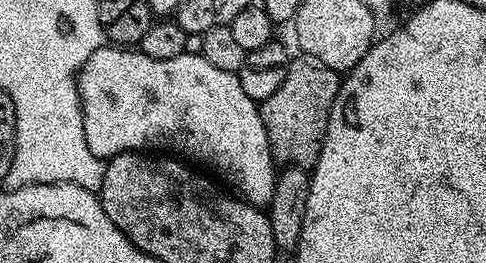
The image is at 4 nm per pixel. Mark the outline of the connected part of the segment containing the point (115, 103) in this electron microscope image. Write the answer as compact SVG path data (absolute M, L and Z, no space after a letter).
M105 46L94 50L94 54L90 54L90 58L81 66L76 78L76 88L80 91L80 105L84 115L86 144L90 146L90 150L94 155L101 158L111 158L123 152L144 152L145 150L156 150L152 148L169 148L172 151L169 153L175 154L193 165L205 164L209 168L207 171L213 177L221 176L229 184L227 187L235 195L248 204L252 204L255 208L264 208L274 198L274 186L276 185L278 168L272 158L270 142L266 138L266 126L260 117L257 101L252 100L250 94L246 94L246 90L242 90L242 82L237 73L218 70L218 66L210 66L210 62L206 62L206 58L199 54L185 54L178 58L166 58L163 60L162 58L150 58L146 53L133 50L128 46Z

